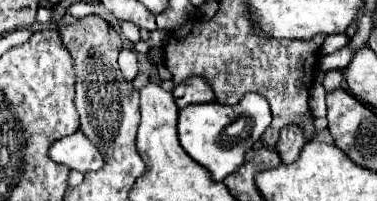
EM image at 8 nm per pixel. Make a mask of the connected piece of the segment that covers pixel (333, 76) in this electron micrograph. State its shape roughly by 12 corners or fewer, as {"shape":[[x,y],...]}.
{"shape":[[339,70],[325,76],[323,86],[327,92],[343,86]]}

